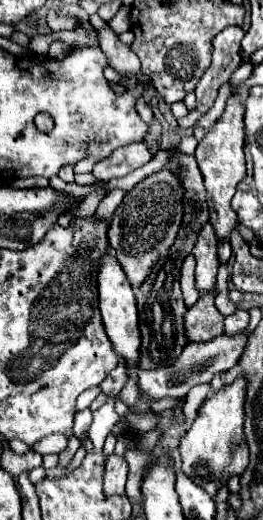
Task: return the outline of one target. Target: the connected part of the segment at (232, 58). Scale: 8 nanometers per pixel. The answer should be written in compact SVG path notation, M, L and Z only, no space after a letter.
M228 26L214 38L214 42L212 42L214 44L212 64L204 72L204 76L200 78L200 82L198 82L198 86L194 90L198 106L186 118L178 120L182 130L190 130L196 124L196 120L204 112L210 110L210 106L216 100L218 88L222 84L230 82L234 70L242 64L242 58L240 58L240 40L242 40L242 36L244 36L242 26Z

